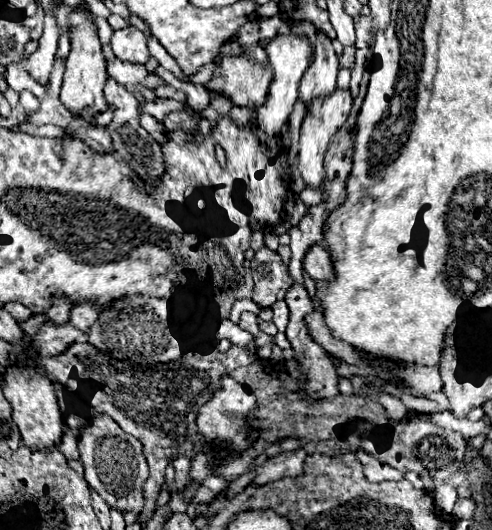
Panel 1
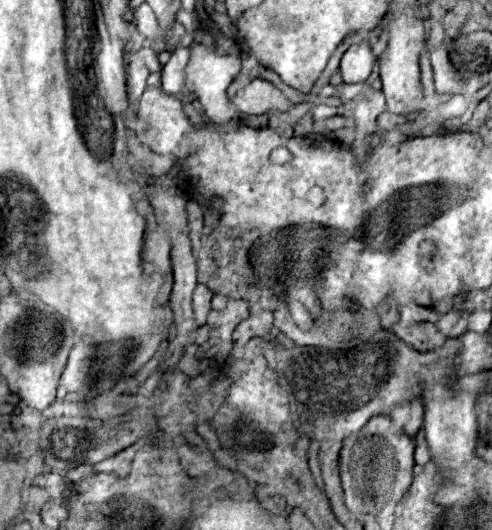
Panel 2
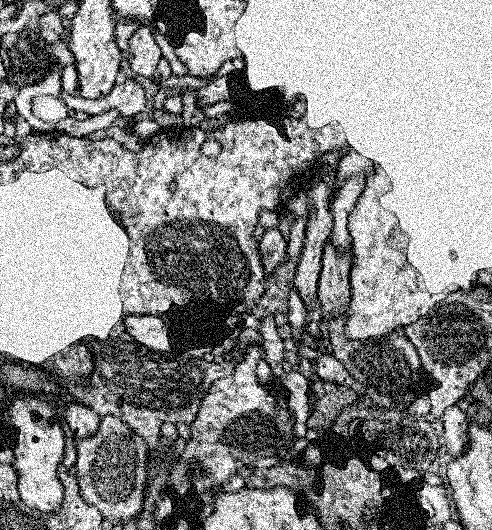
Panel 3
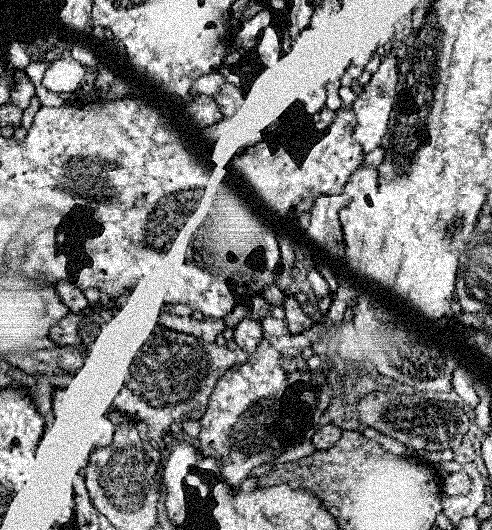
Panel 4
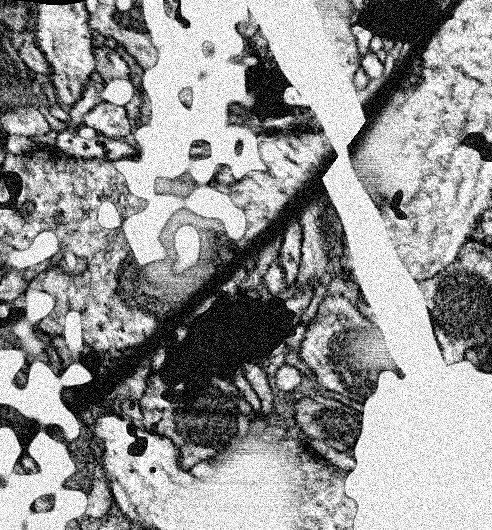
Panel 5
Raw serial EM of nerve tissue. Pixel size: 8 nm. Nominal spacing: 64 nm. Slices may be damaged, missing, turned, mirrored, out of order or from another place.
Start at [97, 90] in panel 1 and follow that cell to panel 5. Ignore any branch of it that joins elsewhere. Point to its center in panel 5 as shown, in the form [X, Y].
[63, 37]

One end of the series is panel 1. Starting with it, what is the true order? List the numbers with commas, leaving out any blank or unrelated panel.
1, 2, 3, 4, 5

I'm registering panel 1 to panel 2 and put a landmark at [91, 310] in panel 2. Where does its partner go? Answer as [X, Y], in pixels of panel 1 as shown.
[412, 315]

